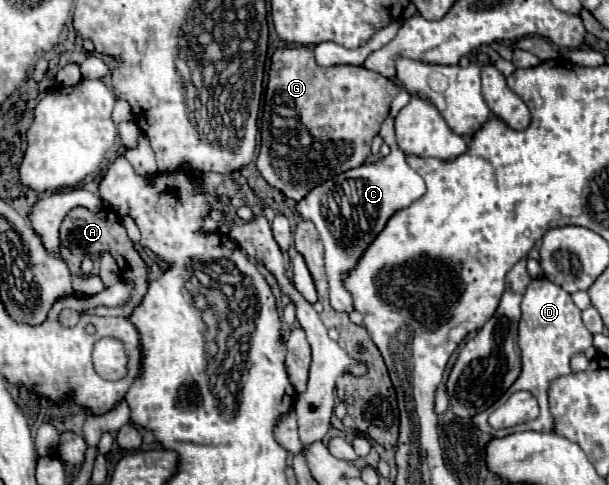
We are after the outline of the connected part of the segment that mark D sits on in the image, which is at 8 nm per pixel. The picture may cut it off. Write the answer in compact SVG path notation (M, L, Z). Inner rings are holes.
M536 278L526 288L526 294L524 294L524 300L522 300L522 318L520 318L520 326L518 326L518 346L522 350L522 374L518 376L518 380L508 388L498 402L472 418L474 426L478 426L482 432L494 434L492 426L488 424L488 416L518 390L526 390L526 392L534 394L534 398L540 404L540 416L532 422L520 424L513 428L552 432L554 430L554 418L552 418L550 406L548 406L550 382L554 382L560 376L572 374L570 358L574 354L582 354L586 348L592 346L592 334L582 324L580 310L570 300L570 294L564 292L562 288L558 288L554 282L550 282L546 278Z

